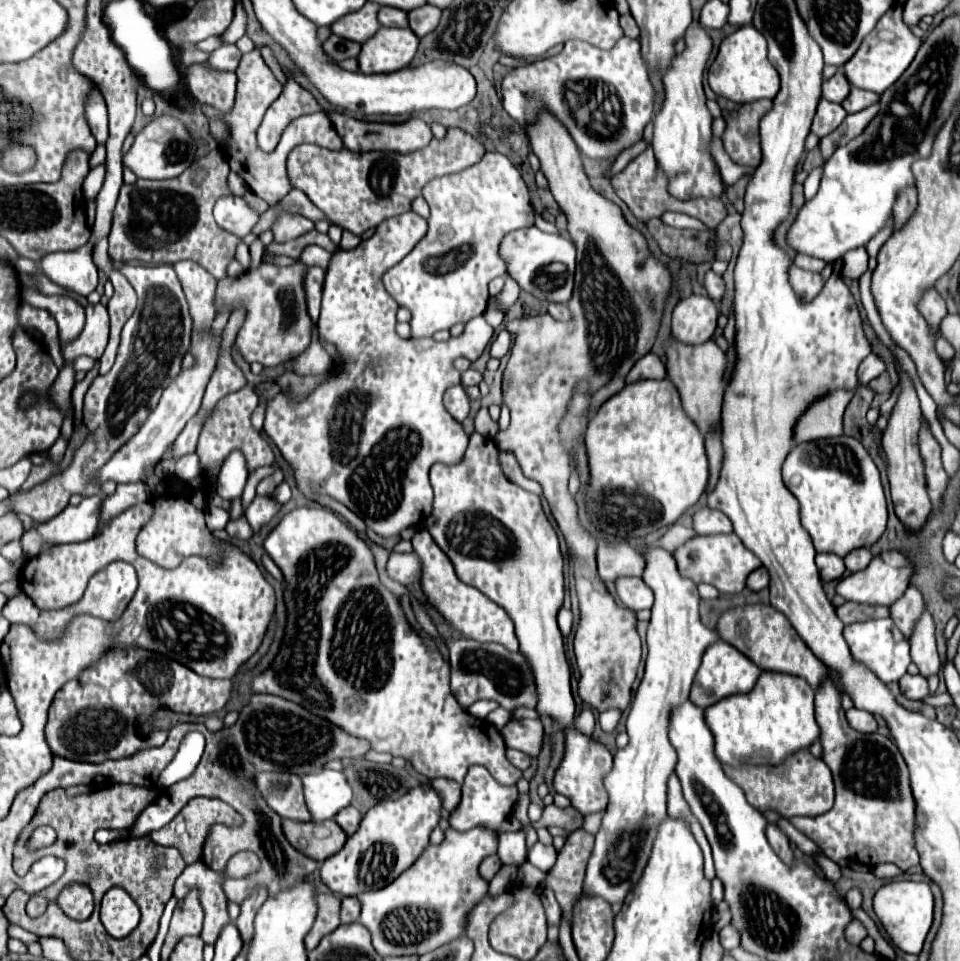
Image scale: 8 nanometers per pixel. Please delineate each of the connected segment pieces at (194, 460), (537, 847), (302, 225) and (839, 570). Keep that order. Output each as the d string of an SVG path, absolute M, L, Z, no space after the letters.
M196 453L184 455L176 463L175 473L177 478L188 482L200 475L200 463Z
M536 842L528 852L528 862L540 868L542 872L548 872L556 862L556 850L554 846L544 846L542 842Z
M282 212L274 224L272 224L272 234L274 234L274 242L284 244L290 240L300 238L302 234L310 232L314 228L314 222L304 218L302 214L292 214L292 212Z
M818 554L816 556L816 566L820 570L820 576L824 582L828 580L838 580L842 578L846 566L844 566L844 560L836 554Z

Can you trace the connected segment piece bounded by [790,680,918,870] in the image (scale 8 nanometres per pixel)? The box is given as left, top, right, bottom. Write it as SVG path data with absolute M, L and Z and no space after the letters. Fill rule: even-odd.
M830 680L816 692L816 722L822 730L822 760L828 764L836 784L836 802L822 816L792 818L790 822L834 862L842 858L858 860L868 868L878 862L892 862L900 870L916 866L918 852L910 836L910 814L914 830L914 798L908 784L908 768L896 744L878 732L862 734L850 728L840 706L840 690Z

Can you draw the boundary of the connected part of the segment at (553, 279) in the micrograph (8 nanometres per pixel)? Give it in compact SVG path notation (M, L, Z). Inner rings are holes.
M536 226L514 230L508 238L502 240L500 254L508 262L508 274L518 282L518 286L538 300L548 302L568 302L574 286L574 268L576 268L576 246L570 238L560 234L548 234Z

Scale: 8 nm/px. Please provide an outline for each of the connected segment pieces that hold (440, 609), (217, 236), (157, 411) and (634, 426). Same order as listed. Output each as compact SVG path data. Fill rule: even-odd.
M418 530L412 538L412 546L422 562L422 584L424 588L428 588L430 606L434 606L434 610L462 636L478 640L478 642L496 642L496 644L502 644L506 650L518 652L518 640L514 636L514 624L510 616L504 612L504 608L500 608L496 602L486 598L480 590L458 580L452 562L438 548L430 532Z
M212 150L208 156L196 160L184 174L170 180L136 180L136 184L124 184L120 188L120 198L116 202L114 218L112 218L112 230L110 230L110 248L108 254L116 262L128 262L128 260L142 260L142 262L154 262L154 264L174 264L178 260L190 258L204 266L212 276L218 280L226 276L226 266L234 256L238 236L222 230L214 216L212 208L218 196L228 194L226 190L226 176L228 176L228 160L222 158L220 150Z
M212 328L192 334L192 346L190 346L190 354L194 356L192 368L184 368L184 370L180 370L180 374L176 378L172 378L170 386L162 392L158 406L146 418L144 426L100 470L96 470L94 480L98 484L104 484L108 480L114 480L116 484L146 482L150 486L152 494L162 494L166 490L166 484L160 478L156 478L154 474L150 474L150 468L162 460L162 454L176 440L176 436L184 430L186 422L192 416L196 416L196 410L200 410L206 384L210 382L212 372L216 370L218 358L220 358L220 338L222 338L222 332L214 334Z
M638 380L626 384L618 394L608 398L594 414L586 430L586 450L590 464L590 486L584 496L586 514L592 530L604 530L620 538L646 538L654 530L668 528L690 506L698 502L708 484L708 458L704 434L684 412L676 386L668 380Z

